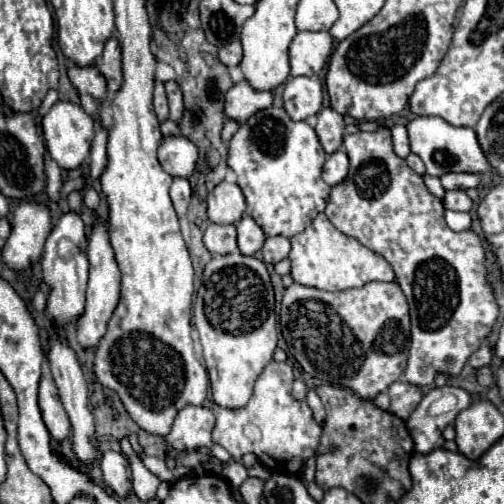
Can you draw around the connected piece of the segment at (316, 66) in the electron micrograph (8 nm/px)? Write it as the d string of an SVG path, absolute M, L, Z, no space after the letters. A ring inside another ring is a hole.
M299 31L291 43L291 77L317 75L331 55L333 39L329 33L319 31Z

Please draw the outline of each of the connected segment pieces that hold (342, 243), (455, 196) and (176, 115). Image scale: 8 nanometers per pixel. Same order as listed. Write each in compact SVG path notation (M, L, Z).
M319 213L305 231L291 237L289 259L291 259L291 277L295 279L295 283L325 291L341 291L351 287L363 287L369 281L395 279L395 273L383 255L367 249L357 239L347 237L345 233L335 229L325 213Z
M447 191L445 193L445 207L451 211L471 211L473 201L465 191Z
M175 81L165 83L165 91L167 91L167 99L169 99L169 119L179 121L183 117L183 95L181 89Z

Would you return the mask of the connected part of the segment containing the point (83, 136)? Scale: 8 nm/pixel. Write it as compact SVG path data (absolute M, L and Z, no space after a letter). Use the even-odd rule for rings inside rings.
M57 101L51 107L51 111L43 117L43 135L45 135L45 145L51 157L57 161L57 165L63 171L71 171L81 167L89 157L91 141L95 137L95 127L93 127L93 119L83 111L81 105L69 101Z

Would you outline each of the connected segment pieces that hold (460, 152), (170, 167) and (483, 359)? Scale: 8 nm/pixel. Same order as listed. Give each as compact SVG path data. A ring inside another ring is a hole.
M415 117L409 125L409 141L411 151L419 155L427 167L427 175L441 177L443 173L479 173L491 175L493 167L489 165L477 135L471 127L453 127L441 117Z
M169 135L163 137L157 157L167 173L187 179L193 173L193 163L197 161L197 147L183 135Z
M485 343L485 345L481 345L471 357L469 357L469 365L473 367L473 369L479 369L479 367L485 367L485 365L489 365L489 361L491 361L491 357L493 357L493 353L491 353L491 347Z

